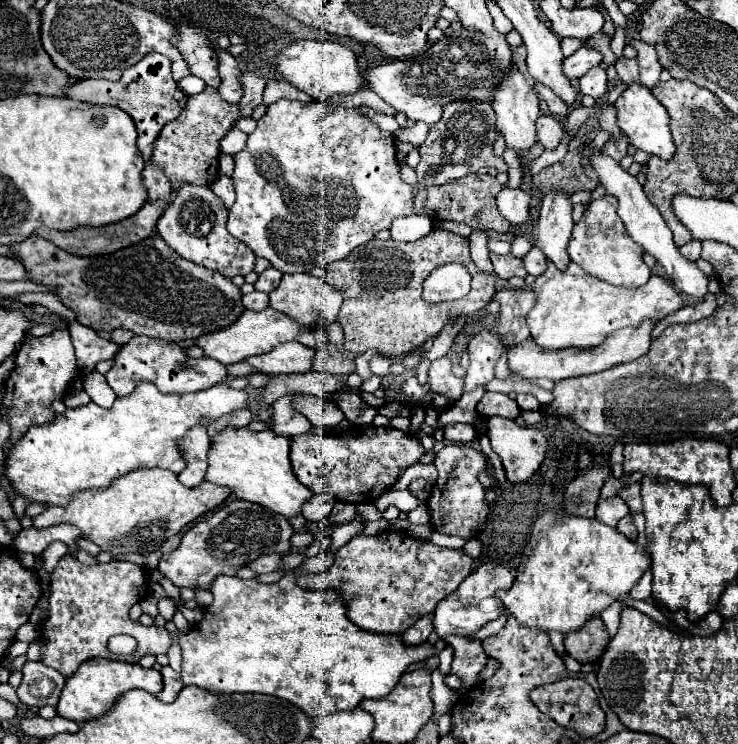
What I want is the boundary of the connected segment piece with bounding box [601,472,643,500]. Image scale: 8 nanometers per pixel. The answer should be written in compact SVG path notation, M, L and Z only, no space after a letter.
M634 472L633 474L624 474L623 478L617 480L617 478L613 478L613 476L609 476L607 478L607 482L605 482L605 486L601 488L601 498L605 500L605 498L613 498L613 496L617 496L619 494L619 490L621 488L625 488L625 486L629 486L631 482L640 482L643 474L641 472Z

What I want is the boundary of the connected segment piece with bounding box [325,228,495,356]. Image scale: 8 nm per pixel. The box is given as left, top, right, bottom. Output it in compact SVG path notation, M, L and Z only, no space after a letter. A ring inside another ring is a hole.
M435 228L425 238L409 244L373 238L367 244L355 248L345 260L329 264L325 282L335 286L343 294L337 322L345 332L345 348L355 354L363 354L365 350L375 348L383 356L403 356L415 350L417 346L433 338L453 316L483 310L495 294L495 276L479 272L479 268L475 268L473 260L469 258L469 242L443 228ZM383 248L389 248L389 256L383 256L385 252L379 252ZM449 262L461 262L463 266L467 266L473 278L471 292L463 300L441 304L423 302L421 282L429 276L431 268Z

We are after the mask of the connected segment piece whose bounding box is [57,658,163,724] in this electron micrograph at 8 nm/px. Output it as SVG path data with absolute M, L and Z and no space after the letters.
M103 658L87 660L65 682L65 688L63 688L59 704L57 704L57 714L63 718L69 718L69 720L77 720L79 724L101 718L115 706L115 702L125 692L129 692L133 688L141 688L141 690L147 690L149 694L157 694L163 688L161 674L153 668L149 668L149 670L141 668L139 664L115 662L115 660L103 660Z

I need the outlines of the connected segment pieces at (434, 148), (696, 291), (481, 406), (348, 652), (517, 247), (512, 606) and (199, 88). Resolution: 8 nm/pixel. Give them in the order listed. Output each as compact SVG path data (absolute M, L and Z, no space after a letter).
M457 100L447 104L443 108L443 118L429 128L427 140L419 146L421 159L415 170L419 184L425 187L451 184L465 178L467 174L477 172L483 166L495 166L499 172L507 172L509 166L493 154L495 138L495 112L489 102Z
M601 152L599 154L593 154L591 156L591 164L601 180L601 184L607 188L609 194L613 194L617 200L619 200L619 208L617 208L617 214L619 218L623 220L627 232L631 234L631 238L641 244L645 248L645 252L649 252L651 256L655 256L659 260L659 264L665 268L669 280L675 284L677 290L685 292L685 294L691 294L695 296L697 300L701 300L705 294L707 294L707 276L697 268L695 262L683 258L683 254L679 252L679 248L675 246L673 242L673 236L671 236L671 230L669 226L665 224L663 216L659 214L659 210L649 202L649 198L645 196L643 192L643 186L637 182L635 176L631 176L627 170L623 170L615 160L611 160L609 156L603 156Z
M485 392L483 398L477 404L477 412L481 416L503 416L503 418L517 418L521 414L521 408L515 404L513 398L507 394L495 394Z
M287 572L277 584L261 584L257 580L243 580L237 576L217 576L211 592L215 594L215 600L211 606L205 608L203 612L203 620L191 628L185 636L181 636L181 652L183 652L183 662L181 662L181 678L185 686L201 686L209 692L221 692L221 694L235 694L235 692L261 692L261 694L269 694L269 696L277 696L283 698L299 708L303 708L309 716L327 716L339 710L353 710L361 700L365 698L375 698L381 700L385 698L395 684L399 682L401 674L407 670L409 664L425 660L429 656L435 654L435 648L431 644L421 644L419 648L407 648L401 640L401 636L375 636L373 632L363 632L361 628L357 628L355 624L351 624L351 620L347 618L347 604L341 596L341 592L335 590L303 590L297 586L295 582L295 572Z
M515 236L515 240L511 242L511 252L513 252L513 256L523 258L523 256L529 252L529 248L531 248L531 242L529 242L525 236Z
M551 510L541 518L537 518L537 522L533 524L531 540L523 552L515 582L509 590L503 592L501 602L505 610L517 618L519 624L531 630L543 630L543 632L557 630L561 634L567 634L581 630L591 618L597 618L607 606L627 596L649 566L651 558L647 556L647 552L639 548L635 542L627 540L615 528L607 528L605 524L599 524L595 518L589 520L569 516L561 510Z
M187 76L187 78L183 78L177 86L185 92L185 96L195 96L195 94L203 92L203 82L201 82L199 78L195 78L195 76Z

